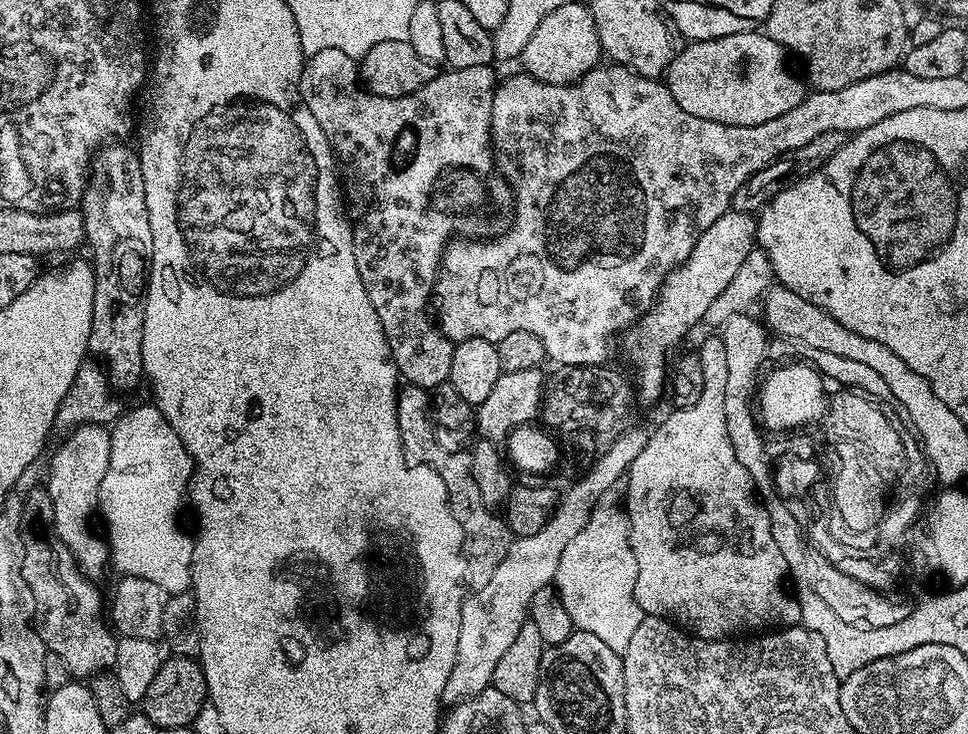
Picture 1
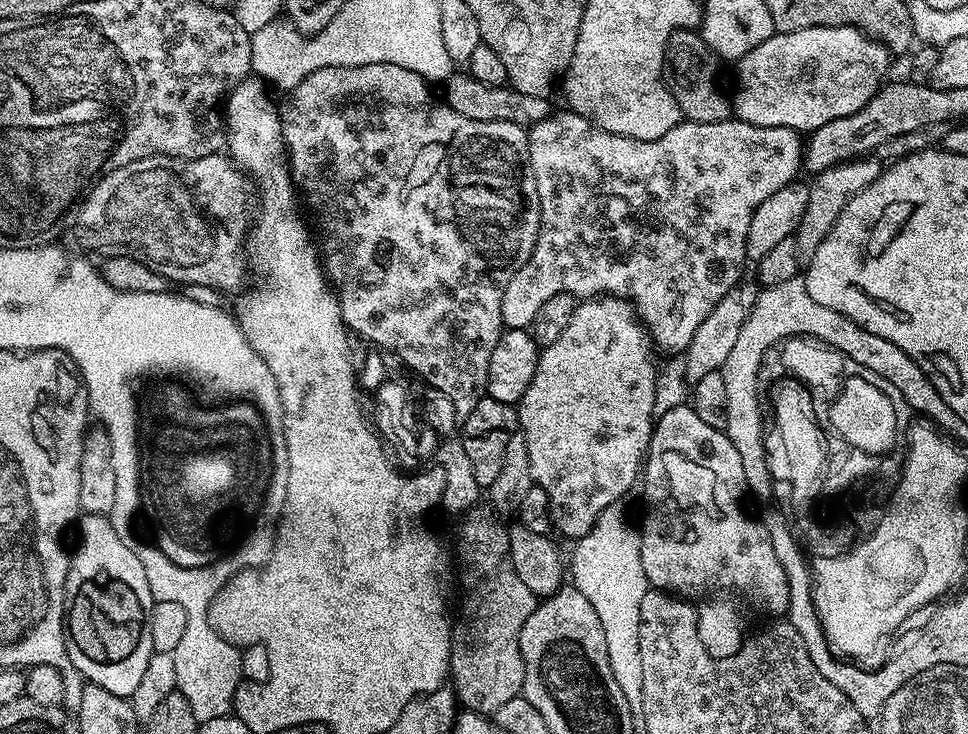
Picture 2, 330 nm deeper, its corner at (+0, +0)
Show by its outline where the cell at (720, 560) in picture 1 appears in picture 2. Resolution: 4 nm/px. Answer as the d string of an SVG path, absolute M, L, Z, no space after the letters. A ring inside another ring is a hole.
M680 402L675 406L677 408L668 408L665 412L663 409L659 413L652 429L652 441L648 447L646 463L642 469L642 488L644 484L644 524L642 520L642 527L640 528L642 570L646 570L646 578L653 589L671 592L694 605L698 618L698 634L702 638L704 648L711 656L721 660L738 654L738 650L744 645L746 639L744 627L747 626L751 616L780 618L787 613L790 606L790 586L786 578L786 570L782 566L778 554L774 554L770 534L757 517L755 520L744 509L744 496L746 497L748 479L746 478L746 470L742 470L742 457L738 454L738 450L734 450L734 442L728 437L727 431L714 426L706 426L706 422L702 422L702 418L698 418L698 414L694 414L694 410L687 403Z

